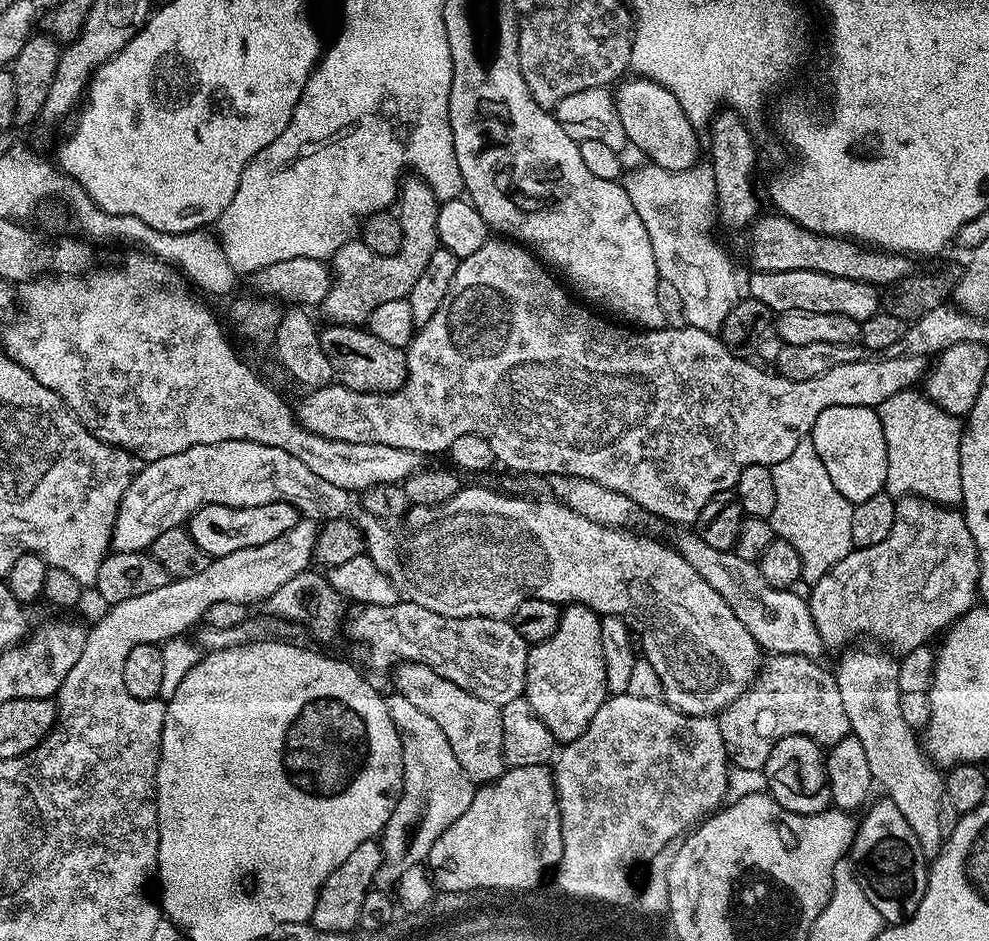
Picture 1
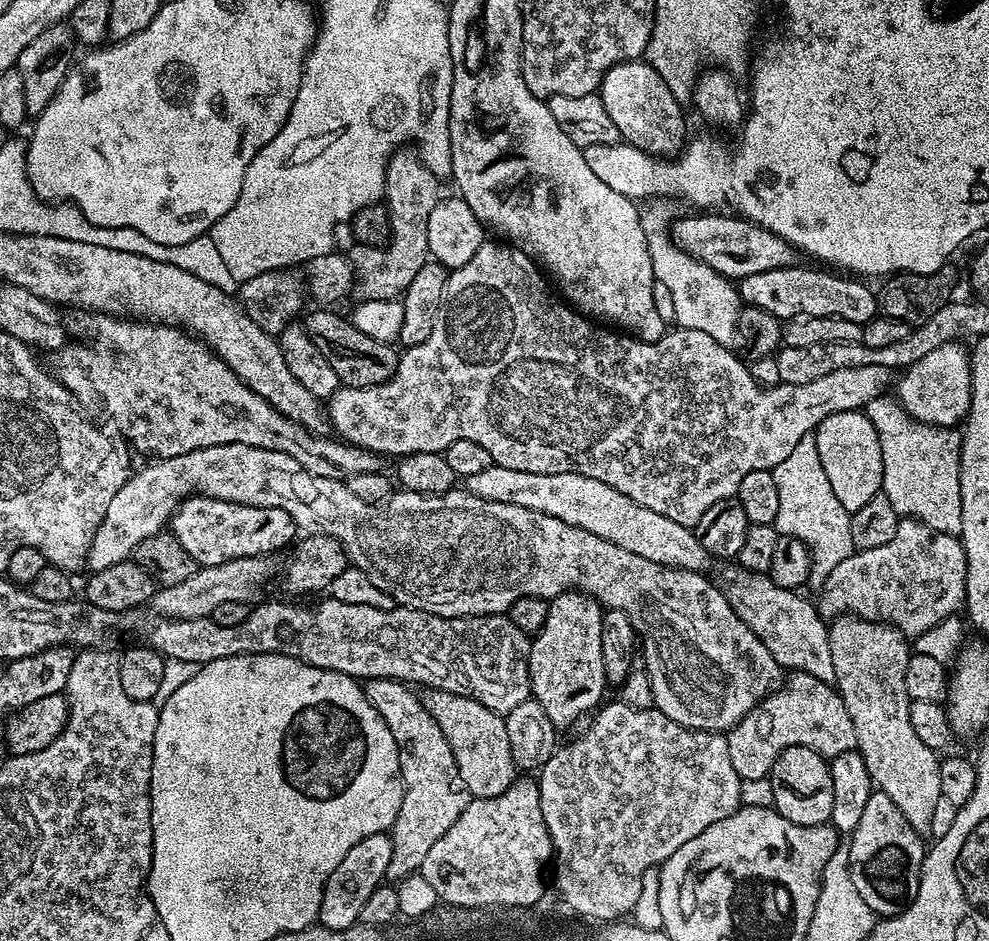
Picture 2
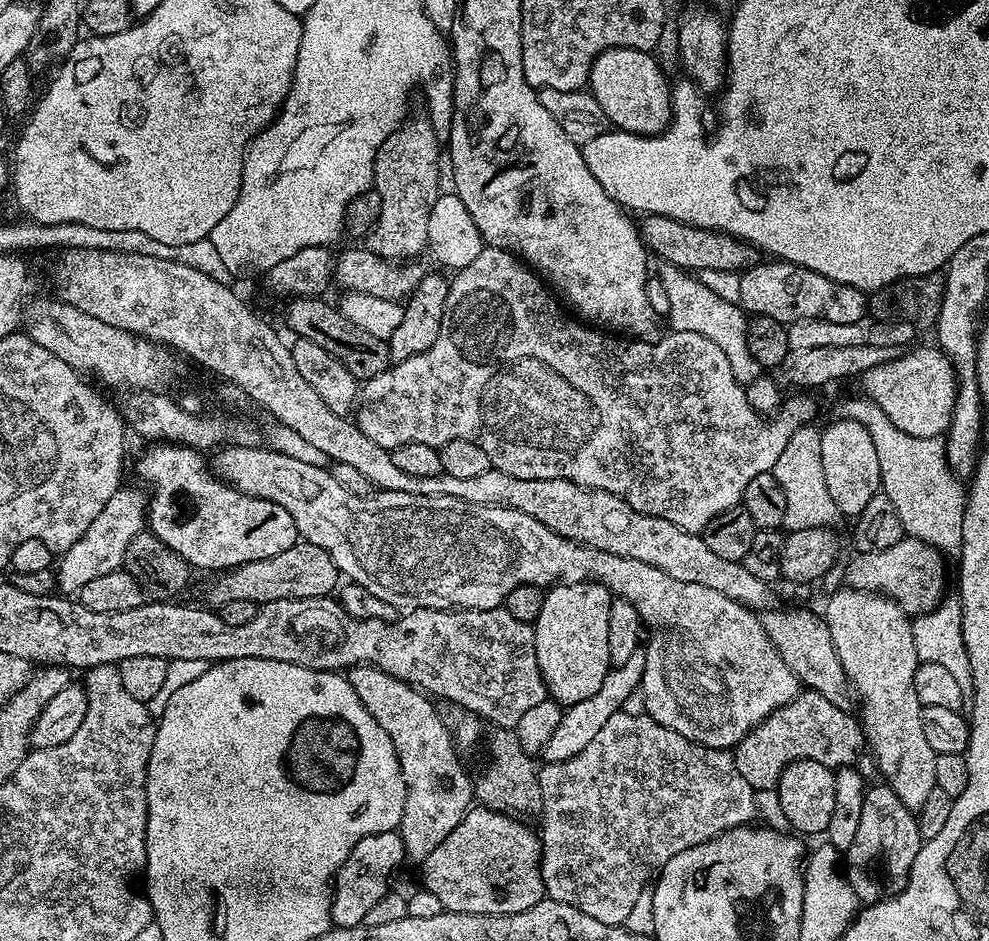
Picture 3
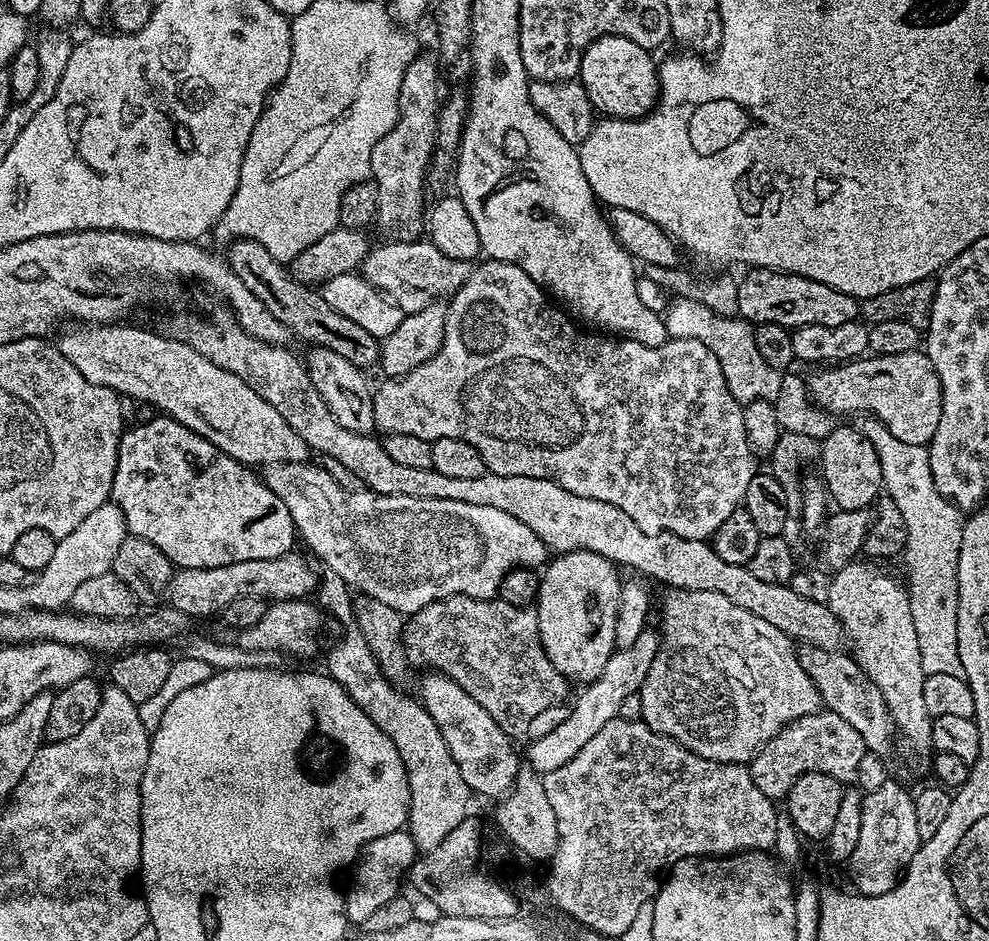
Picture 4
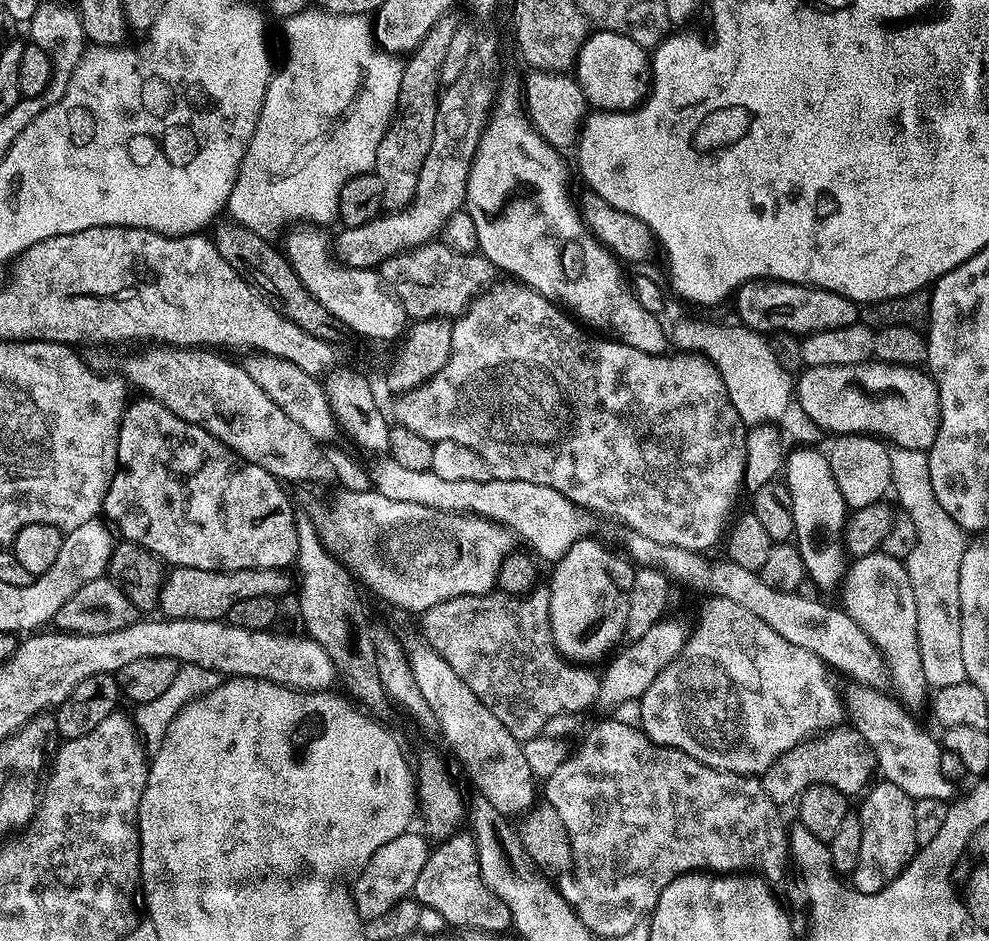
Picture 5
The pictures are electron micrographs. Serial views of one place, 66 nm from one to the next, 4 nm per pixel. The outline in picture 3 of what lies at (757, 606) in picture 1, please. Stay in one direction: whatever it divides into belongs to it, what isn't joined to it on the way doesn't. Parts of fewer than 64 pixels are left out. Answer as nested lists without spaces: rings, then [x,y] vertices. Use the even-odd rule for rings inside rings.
[[[765,611],[762,619],[770,642],[774,642],[778,654],[782,654],[782,662],[790,666],[790,670],[805,689],[822,694],[822,698],[826,698],[826,702],[834,702],[834,706],[851,709],[854,700],[850,695],[848,675],[842,670],[842,662],[838,662],[828,625],[817,613],[815,616],[812,612],[774,611]]]

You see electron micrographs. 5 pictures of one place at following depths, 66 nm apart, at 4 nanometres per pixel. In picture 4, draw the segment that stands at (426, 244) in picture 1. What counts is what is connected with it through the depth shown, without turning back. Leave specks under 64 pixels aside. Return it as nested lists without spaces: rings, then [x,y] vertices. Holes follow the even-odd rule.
[[[424,54],[417,55],[416,59],[408,64],[404,72],[402,86],[400,87],[400,117],[396,125],[388,131],[374,146],[370,166],[371,179],[378,186],[378,224],[379,227],[396,228],[399,224],[408,224],[424,208],[424,188],[426,192],[426,177],[432,162],[432,153],[438,147],[438,113],[442,107],[440,96],[440,72],[436,69],[437,61]]]

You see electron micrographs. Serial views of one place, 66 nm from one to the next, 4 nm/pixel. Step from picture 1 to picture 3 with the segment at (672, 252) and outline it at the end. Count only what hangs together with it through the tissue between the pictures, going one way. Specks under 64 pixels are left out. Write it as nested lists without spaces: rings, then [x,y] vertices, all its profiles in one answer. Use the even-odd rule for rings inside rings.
[[[665,263],[664,269],[658,272],[662,285],[670,298],[670,310],[666,317],[671,331],[702,334],[702,338],[710,338],[714,346],[726,354],[726,362],[730,362],[730,370],[734,370],[734,378],[742,385],[749,385],[762,374],[762,369],[754,354],[750,354],[750,346],[746,346],[749,317],[739,303],[723,300],[708,284],[703,284],[691,271],[685,271],[672,264]]]

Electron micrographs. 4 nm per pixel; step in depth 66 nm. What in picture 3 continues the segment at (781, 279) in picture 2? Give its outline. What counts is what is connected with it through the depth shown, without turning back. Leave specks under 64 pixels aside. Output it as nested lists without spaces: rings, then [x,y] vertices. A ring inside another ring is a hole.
[[[772,258],[767,262],[769,264],[757,262],[739,273],[740,285],[736,292],[740,295],[738,303],[745,313],[774,318],[785,326],[798,322],[798,318],[860,324],[868,316],[868,296],[862,290],[834,282],[822,274],[814,274],[814,270],[806,270],[784,260]]]

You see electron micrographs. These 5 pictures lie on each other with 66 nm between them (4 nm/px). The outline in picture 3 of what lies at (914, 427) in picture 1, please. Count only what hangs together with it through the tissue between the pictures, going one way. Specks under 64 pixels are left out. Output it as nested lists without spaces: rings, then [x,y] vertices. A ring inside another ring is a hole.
[[[867,398],[844,400],[830,414],[832,420],[853,420],[866,426],[866,434],[874,441],[880,467],[880,487],[894,502],[898,518],[911,539],[934,546],[941,554],[959,553],[962,546],[962,518],[966,488],[953,476],[944,453],[945,441],[940,438],[914,438],[902,434],[885,412]]]

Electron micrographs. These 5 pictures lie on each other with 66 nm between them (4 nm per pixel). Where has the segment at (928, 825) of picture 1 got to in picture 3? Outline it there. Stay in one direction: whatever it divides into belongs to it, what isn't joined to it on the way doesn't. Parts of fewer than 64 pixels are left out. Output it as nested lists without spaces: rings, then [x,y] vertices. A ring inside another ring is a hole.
[[[841,586],[822,611],[828,625],[838,662],[848,675],[848,683],[864,707],[862,727],[867,751],[872,751],[883,783],[892,787],[907,808],[923,809],[936,789],[934,762],[936,752],[930,748],[920,721],[921,704],[914,688],[918,661],[914,650],[912,620],[899,603],[879,592],[861,592]]]

